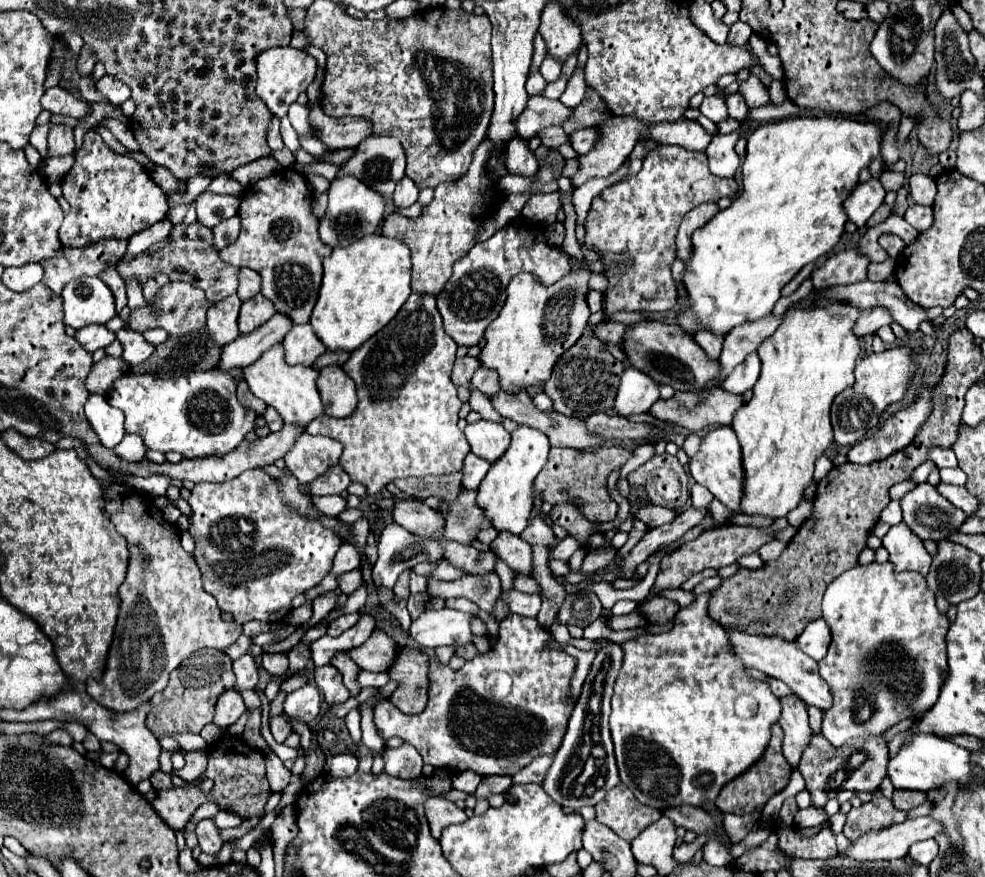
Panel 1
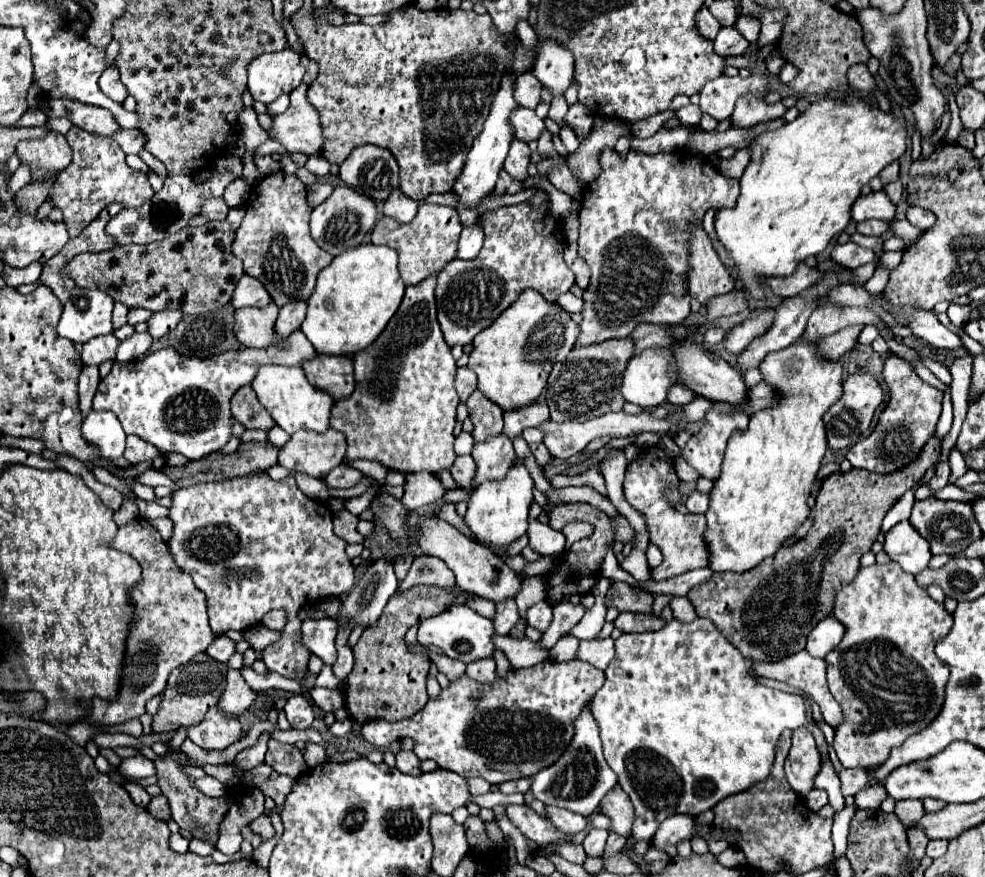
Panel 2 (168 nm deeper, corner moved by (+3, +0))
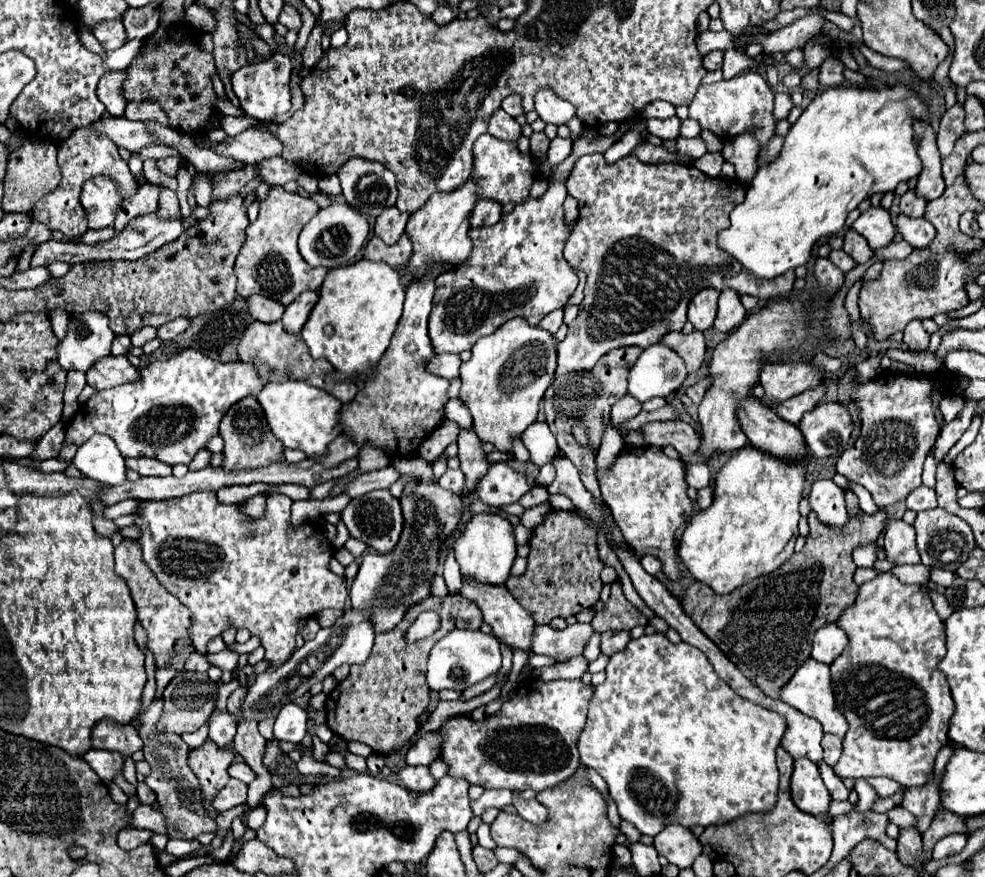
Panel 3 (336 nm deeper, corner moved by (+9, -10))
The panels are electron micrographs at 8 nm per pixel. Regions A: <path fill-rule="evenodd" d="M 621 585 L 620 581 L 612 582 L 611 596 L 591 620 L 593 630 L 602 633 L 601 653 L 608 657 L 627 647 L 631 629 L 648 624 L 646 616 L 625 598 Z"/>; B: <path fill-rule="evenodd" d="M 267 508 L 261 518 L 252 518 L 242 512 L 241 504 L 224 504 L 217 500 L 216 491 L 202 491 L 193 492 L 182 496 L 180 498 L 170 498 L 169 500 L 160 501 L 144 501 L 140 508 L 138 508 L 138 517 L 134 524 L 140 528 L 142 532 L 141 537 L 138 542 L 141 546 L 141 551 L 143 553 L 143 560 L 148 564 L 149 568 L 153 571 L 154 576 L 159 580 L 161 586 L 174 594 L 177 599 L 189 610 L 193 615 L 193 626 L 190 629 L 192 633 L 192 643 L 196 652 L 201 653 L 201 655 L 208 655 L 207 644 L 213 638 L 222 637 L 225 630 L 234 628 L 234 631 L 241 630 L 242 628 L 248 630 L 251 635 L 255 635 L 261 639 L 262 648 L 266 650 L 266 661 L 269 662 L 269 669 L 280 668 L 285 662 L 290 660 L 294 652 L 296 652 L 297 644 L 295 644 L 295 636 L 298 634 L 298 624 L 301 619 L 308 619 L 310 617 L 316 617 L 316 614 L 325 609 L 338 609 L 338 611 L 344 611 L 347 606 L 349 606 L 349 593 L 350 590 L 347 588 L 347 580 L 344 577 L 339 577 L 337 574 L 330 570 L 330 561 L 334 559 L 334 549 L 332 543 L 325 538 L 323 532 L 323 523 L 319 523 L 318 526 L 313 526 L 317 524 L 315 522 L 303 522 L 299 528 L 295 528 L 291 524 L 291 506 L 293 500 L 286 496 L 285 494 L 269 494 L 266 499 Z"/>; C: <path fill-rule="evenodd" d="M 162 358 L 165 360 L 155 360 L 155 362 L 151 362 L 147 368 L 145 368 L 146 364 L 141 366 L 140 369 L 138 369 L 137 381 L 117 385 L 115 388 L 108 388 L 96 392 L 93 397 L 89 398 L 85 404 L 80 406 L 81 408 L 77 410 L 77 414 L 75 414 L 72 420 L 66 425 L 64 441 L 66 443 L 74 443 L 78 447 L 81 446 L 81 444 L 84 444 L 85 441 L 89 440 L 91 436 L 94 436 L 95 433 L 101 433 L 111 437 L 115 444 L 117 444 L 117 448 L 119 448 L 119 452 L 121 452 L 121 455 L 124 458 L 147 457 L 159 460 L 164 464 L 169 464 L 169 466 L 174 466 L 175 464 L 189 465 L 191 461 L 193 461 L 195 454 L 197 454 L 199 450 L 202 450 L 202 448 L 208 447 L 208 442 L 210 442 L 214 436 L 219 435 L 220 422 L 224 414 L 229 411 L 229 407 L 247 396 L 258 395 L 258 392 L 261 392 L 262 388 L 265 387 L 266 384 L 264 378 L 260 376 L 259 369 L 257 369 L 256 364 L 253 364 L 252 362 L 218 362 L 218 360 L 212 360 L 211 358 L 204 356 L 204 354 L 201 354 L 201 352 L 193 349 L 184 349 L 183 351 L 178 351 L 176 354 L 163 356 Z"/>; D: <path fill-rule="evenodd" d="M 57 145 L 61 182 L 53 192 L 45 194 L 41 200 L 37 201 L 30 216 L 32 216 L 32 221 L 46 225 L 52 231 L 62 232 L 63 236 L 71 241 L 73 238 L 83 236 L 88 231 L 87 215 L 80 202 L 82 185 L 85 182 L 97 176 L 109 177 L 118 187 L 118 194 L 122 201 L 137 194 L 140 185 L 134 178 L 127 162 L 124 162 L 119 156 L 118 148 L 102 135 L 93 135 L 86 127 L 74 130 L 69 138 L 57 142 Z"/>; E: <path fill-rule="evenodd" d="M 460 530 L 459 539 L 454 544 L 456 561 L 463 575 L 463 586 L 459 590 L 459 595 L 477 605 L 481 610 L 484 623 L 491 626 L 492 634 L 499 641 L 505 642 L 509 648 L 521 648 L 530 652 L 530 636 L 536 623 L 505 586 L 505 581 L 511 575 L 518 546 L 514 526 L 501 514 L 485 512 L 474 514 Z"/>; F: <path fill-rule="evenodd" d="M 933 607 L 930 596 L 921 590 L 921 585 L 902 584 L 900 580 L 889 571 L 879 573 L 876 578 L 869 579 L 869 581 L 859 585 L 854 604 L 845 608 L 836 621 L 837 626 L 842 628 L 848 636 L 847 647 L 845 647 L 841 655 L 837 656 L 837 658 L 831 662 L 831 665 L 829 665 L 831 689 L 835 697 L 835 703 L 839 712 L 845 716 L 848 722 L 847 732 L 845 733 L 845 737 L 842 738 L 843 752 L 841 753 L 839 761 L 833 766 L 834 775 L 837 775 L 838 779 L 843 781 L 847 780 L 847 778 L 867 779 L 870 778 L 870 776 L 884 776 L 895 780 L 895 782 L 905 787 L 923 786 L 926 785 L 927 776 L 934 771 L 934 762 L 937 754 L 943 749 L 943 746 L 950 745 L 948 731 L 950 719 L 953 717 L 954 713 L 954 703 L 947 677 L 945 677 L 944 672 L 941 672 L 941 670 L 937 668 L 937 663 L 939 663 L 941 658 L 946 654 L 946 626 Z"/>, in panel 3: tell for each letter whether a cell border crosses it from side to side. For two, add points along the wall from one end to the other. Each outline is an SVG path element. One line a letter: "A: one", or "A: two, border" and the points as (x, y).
A: two, border (629, 631), (608, 630), (602, 633)
B: one
C: one
D: one
E: two, border (463, 577), (471, 577), (482, 582), (504, 583)
F: one

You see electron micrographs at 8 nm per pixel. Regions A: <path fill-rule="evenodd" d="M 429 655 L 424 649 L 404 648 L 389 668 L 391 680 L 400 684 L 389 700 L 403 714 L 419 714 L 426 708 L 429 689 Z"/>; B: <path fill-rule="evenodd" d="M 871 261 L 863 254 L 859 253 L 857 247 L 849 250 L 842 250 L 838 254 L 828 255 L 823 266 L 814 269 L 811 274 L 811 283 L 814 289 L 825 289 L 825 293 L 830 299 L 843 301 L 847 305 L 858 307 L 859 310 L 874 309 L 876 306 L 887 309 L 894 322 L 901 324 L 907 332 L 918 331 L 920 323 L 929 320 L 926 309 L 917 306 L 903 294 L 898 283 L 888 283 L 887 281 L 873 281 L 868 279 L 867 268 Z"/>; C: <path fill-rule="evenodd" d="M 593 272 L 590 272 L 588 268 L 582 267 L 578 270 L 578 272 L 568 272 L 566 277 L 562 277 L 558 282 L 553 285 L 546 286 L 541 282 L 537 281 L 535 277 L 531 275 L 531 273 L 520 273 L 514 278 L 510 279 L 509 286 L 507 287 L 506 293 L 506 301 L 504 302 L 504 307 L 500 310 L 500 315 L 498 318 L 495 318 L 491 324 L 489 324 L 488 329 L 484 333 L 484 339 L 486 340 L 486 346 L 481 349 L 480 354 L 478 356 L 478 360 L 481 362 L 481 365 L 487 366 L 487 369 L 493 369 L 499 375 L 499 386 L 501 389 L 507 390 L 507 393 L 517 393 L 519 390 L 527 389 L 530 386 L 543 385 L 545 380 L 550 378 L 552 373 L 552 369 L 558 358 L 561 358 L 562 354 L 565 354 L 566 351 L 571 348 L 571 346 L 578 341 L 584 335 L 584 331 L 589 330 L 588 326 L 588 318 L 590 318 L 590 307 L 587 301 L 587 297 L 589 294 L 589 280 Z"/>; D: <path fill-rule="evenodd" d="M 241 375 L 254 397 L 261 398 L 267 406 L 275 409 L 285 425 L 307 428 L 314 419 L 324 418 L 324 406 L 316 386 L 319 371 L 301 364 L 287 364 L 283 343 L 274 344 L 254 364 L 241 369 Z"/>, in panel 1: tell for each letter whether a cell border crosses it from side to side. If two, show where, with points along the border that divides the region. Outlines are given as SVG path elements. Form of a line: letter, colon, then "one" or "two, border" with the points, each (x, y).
A: one
B: two, border (867, 279), (849, 284), (834, 285), (826, 290)
C: one
D: one

